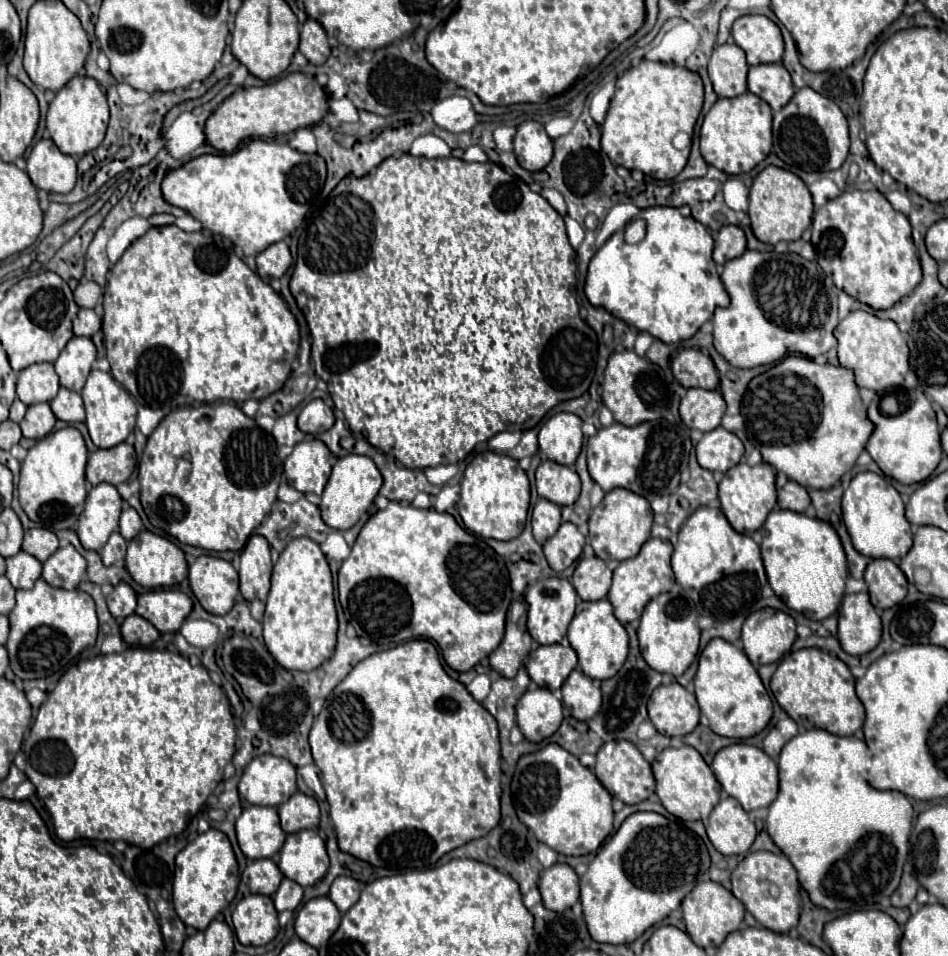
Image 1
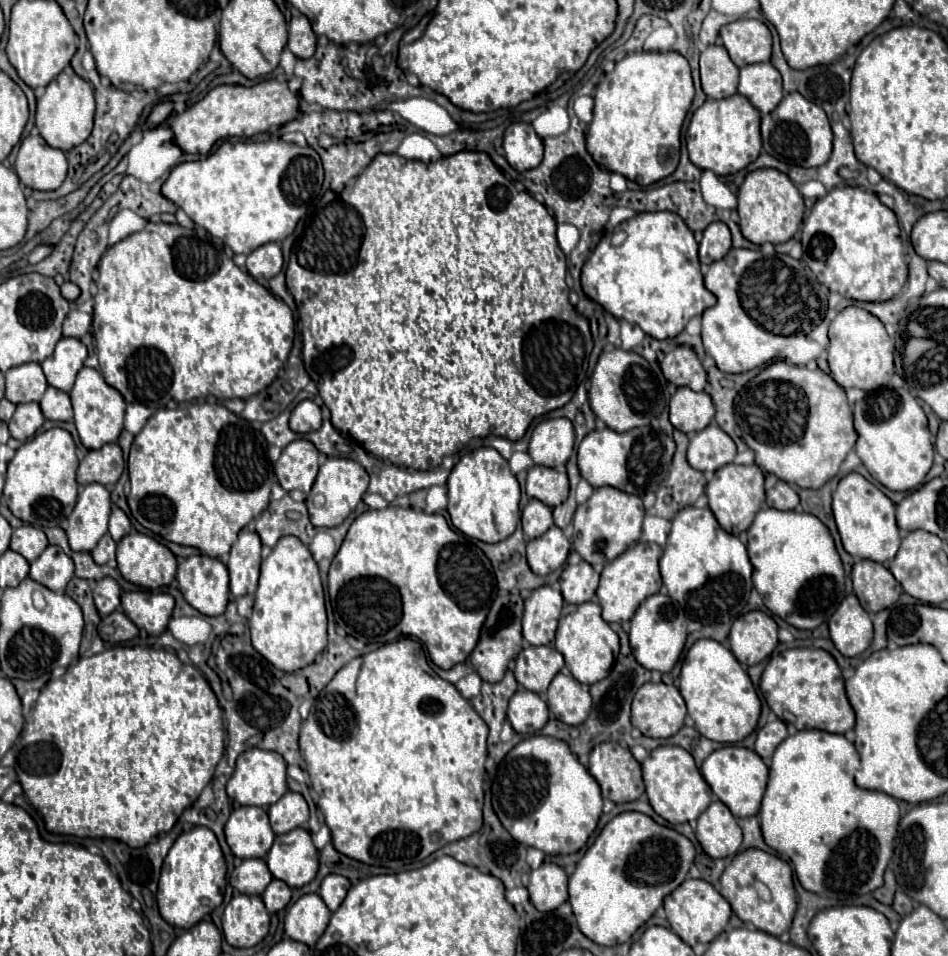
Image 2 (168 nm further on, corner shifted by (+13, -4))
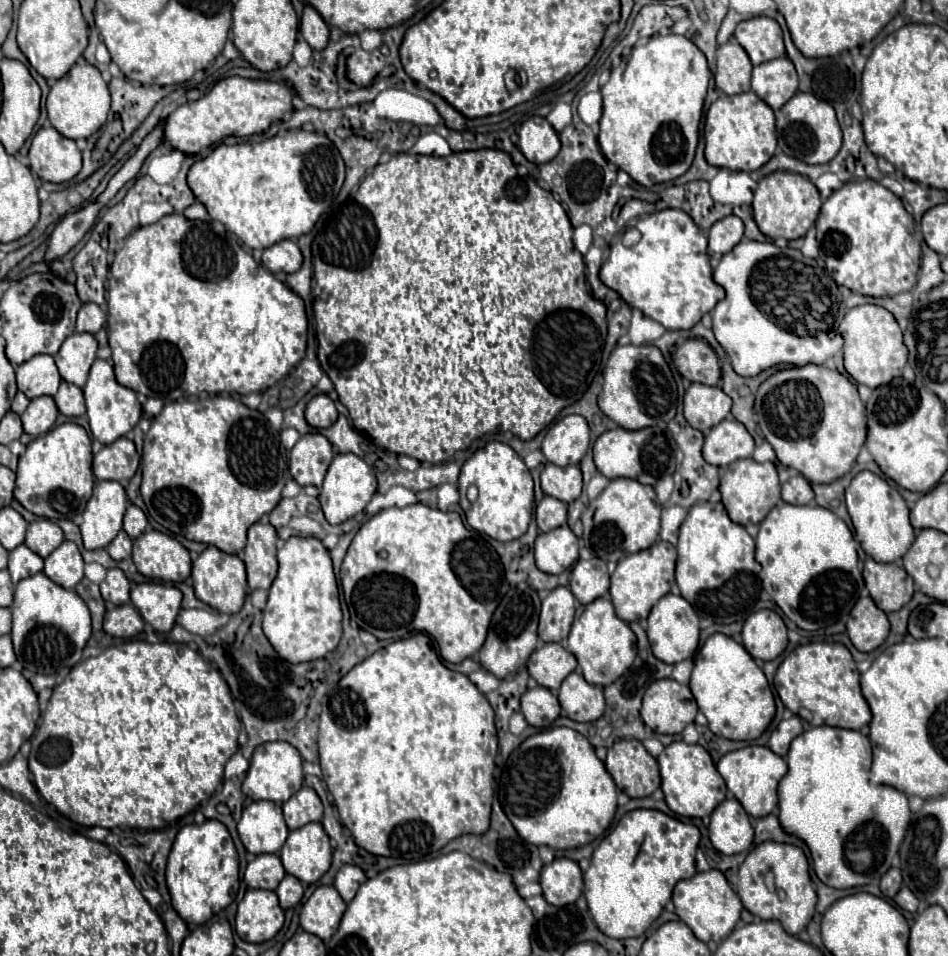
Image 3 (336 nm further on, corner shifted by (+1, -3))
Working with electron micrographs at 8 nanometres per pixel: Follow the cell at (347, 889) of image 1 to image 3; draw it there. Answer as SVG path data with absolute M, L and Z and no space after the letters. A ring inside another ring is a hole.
M342 865L336 879L334 879L334 887L340 893L340 897L350 903L358 891L358 887L366 881L366 875L360 867L354 865Z

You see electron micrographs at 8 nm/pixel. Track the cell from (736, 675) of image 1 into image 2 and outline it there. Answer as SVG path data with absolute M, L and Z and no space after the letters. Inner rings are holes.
M696 640L686 652L680 672L680 694L688 706L688 716L696 722L702 736L734 744L744 740L758 724L760 698L746 670L734 660L734 654L716 640Z

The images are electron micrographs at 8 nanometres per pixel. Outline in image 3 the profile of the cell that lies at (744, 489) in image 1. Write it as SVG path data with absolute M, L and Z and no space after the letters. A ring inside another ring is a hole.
M738 459L728 465L726 475L720 481L722 503L730 515L730 519L742 527L750 523L760 523L770 509L780 499L780 481L774 463L756 463L754 459Z

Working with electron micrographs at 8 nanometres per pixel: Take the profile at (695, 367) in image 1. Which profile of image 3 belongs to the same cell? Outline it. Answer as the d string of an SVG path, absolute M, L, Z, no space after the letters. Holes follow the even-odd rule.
M692 337L684 345L680 345L674 353L674 365L680 375L692 383L718 385L720 381L718 357L702 339Z

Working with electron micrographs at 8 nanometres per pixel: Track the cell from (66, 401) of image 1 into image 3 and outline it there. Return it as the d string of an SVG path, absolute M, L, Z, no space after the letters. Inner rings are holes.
M62 381L58 393L54 395L54 401L56 401L58 411L62 415L66 415L66 417L80 417L80 415L86 413L82 389L76 387L76 385L72 385L72 383Z

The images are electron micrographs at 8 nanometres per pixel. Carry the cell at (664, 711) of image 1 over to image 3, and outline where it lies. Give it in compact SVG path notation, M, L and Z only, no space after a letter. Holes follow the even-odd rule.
M660 679L654 681L646 693L643 695L640 717L652 731L656 733L666 733L666 735L676 735L682 733L686 725L694 723L694 717L698 713L696 701L688 689L688 685L680 685L674 679Z

